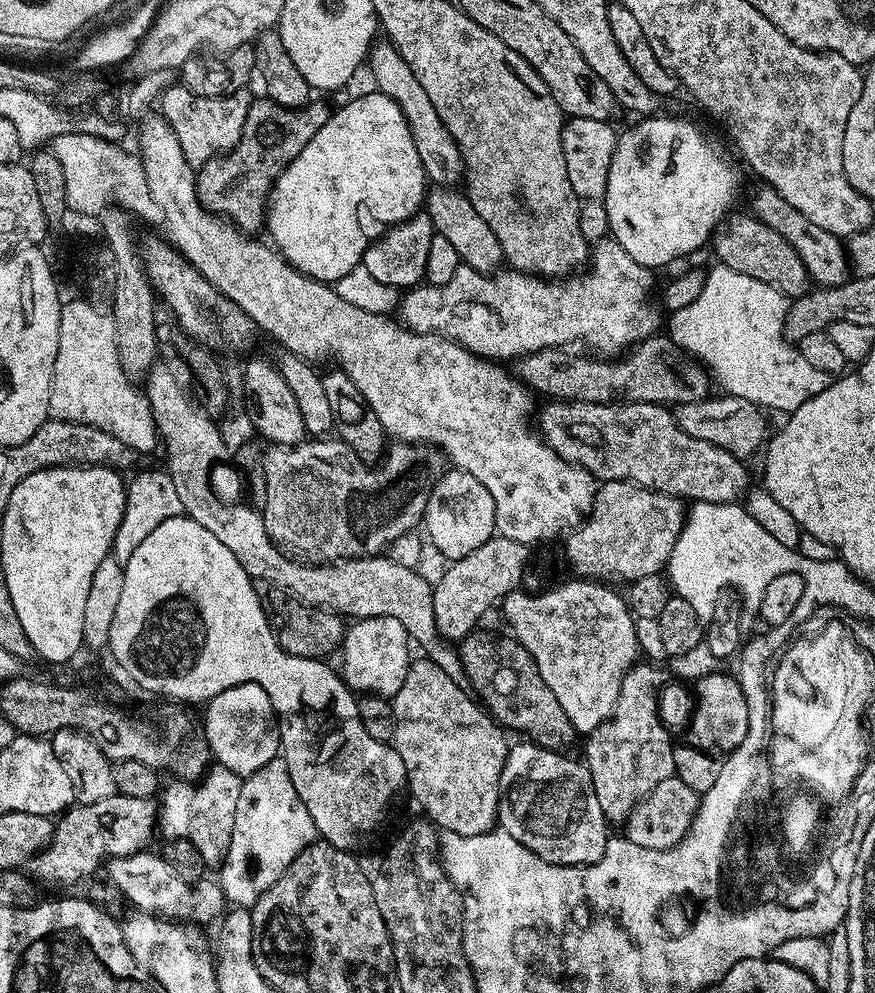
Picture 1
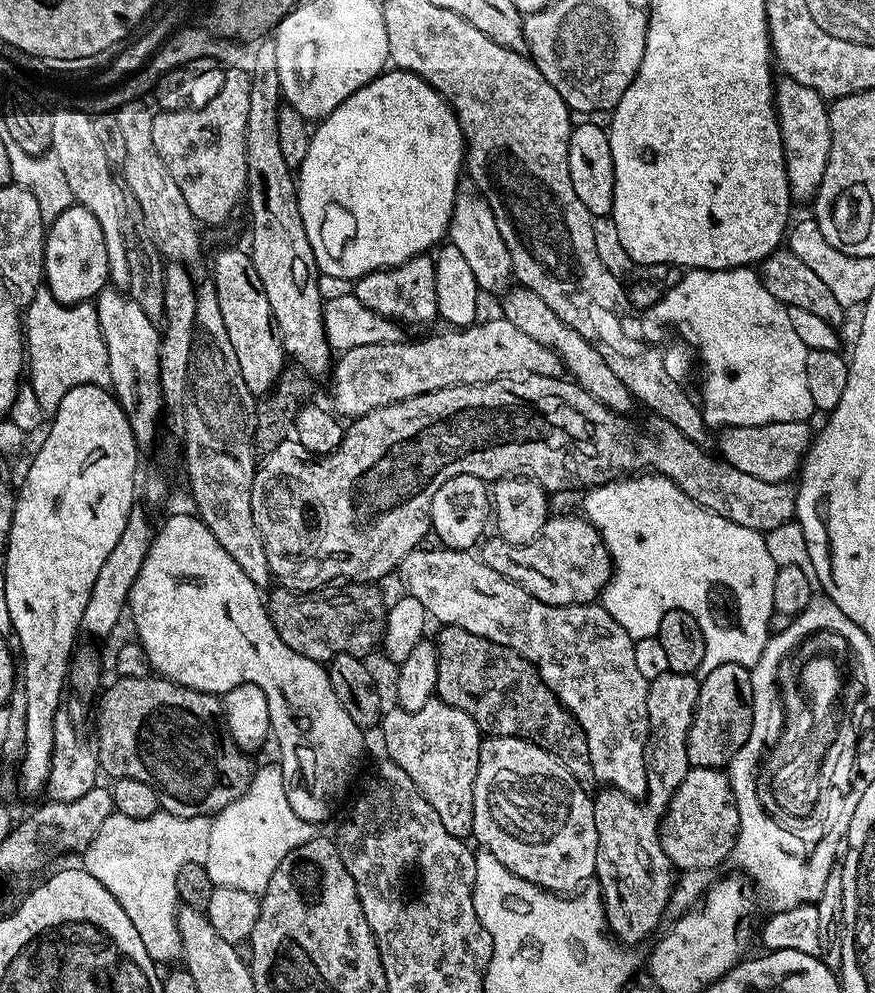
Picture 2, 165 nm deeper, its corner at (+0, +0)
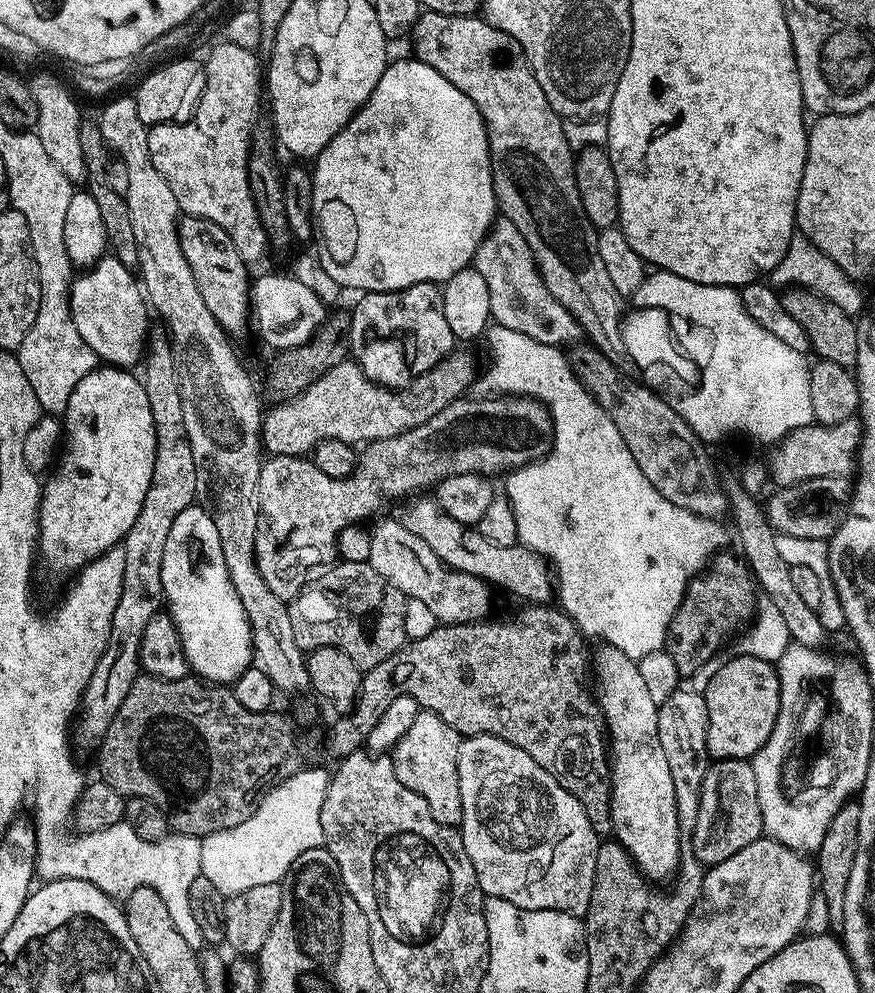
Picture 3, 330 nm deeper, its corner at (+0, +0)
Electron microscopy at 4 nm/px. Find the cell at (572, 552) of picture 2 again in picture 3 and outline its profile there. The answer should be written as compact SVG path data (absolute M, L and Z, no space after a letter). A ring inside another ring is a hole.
M420 498L416 502L417 504L402 516L403 526L418 538L422 538L422 542L426 542L426 546L430 546L434 554L438 554L446 567L477 576L489 585L497 584L500 588L509 588L514 595L528 600L524 602L531 602L536 606L547 605L551 596L553 599L554 580L550 575L549 565L535 552L529 552L521 546L507 548L492 544L475 527L465 526L447 516L435 499Z

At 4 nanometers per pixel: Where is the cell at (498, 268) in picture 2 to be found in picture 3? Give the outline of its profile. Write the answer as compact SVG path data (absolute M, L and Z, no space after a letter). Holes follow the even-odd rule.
M497 219L488 229L488 235L476 251L474 266L490 290L492 320L499 327L526 334L540 344L549 346L564 346L560 344L581 338L579 322L568 313L566 306L557 302L554 294L550 294L546 282L540 276L530 246L526 246L526 238L522 238L518 226L514 226L512 220Z

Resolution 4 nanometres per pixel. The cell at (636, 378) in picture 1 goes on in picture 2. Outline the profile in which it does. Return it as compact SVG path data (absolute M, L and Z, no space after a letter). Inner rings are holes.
M483 320L467 328L444 330L448 332L417 344L355 346L341 351L330 372L331 407L341 417L359 418L384 404L408 400L423 392L437 392L454 384L485 384L509 374L561 375L561 358L547 344L530 338L530 334L509 320Z

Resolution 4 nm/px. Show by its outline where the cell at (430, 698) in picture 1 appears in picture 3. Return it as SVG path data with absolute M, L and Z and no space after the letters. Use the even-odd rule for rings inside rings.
M420 711L410 730L402 734L390 755L398 782L414 790L430 806L437 823L443 828L456 828L462 822L462 790L458 786L458 750L461 735L454 731L438 714Z

